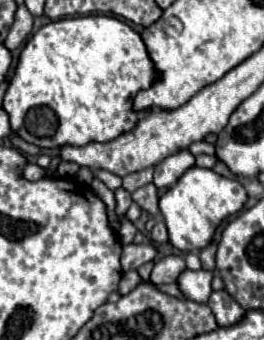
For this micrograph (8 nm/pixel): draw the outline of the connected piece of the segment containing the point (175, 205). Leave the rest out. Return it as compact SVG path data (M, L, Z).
M190 168L186 174L160 198L160 212L164 216L170 244L182 252L202 250L212 242L220 222L236 214L246 204L246 190L238 180L224 178L208 168Z

